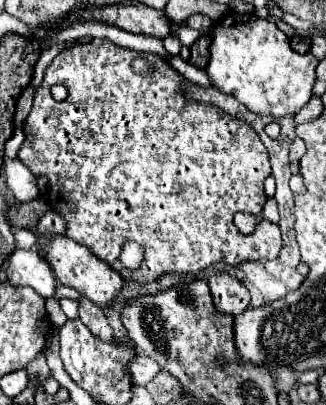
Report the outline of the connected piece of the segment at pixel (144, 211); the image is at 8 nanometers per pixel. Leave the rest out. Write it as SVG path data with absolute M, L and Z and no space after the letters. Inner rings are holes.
M94 38L92 42L86 44L76 44L72 48L66 48L64 52L60 52L44 70L44 80L42 84L36 88L34 92L34 104L32 104L32 112L26 118L24 124L24 134L26 140L18 152L18 158L26 164L26 168L34 174L34 176L46 176L48 178L48 206L62 214L62 218L66 220L66 236L78 244L84 244L96 258L104 260L110 268L114 268L116 272L122 274L124 280L128 282L138 282L138 284L146 284L146 282L156 282L160 276L164 274L200 274L206 268L212 268L214 264L224 264L224 266L238 266L242 262L248 260L274 260L282 248L282 236L280 236L280 228L278 224L260 218L256 230L252 234L242 234L236 226L234 226L234 214L236 212L246 212L246 214L262 214L262 208L266 204L266 194L264 194L264 186L262 182L270 176L270 160L268 160L268 152L264 148L264 144L258 140L260 136L256 134L256 130L250 124L244 124L240 118L236 116L228 116L228 112L220 112L220 108L216 106L208 106L208 104L200 104L196 100L188 100L188 96L184 96L184 88L188 88L188 80L178 74L164 58L154 56L154 54L140 54L134 50L126 50L120 46L114 46L110 40L106 38ZM136 56L146 56L152 64L154 64L154 72L150 76L140 76L134 74L130 62ZM56 84L64 84L68 88L68 98L64 102L56 102L50 94L50 88ZM124 242L138 242L140 246L144 246L144 262L140 266L140 270L130 272L126 270L120 260L120 246Z

